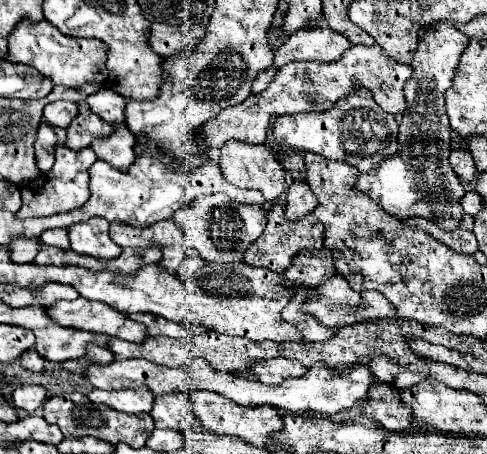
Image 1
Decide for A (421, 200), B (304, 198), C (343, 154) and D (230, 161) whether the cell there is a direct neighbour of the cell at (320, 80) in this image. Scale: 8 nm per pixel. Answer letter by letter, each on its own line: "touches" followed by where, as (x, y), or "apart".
A: touches (403, 88)
B: apart
C: touches (333, 104)
D: touches (241, 141)

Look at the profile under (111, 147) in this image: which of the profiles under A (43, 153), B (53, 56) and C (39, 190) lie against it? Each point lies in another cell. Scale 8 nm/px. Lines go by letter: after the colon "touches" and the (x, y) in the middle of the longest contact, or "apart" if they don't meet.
A: apart
B: apart
C: touches (94, 152)

